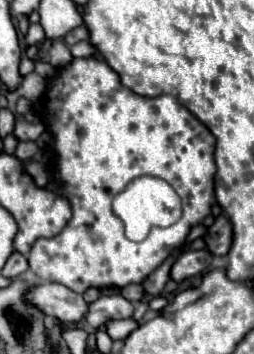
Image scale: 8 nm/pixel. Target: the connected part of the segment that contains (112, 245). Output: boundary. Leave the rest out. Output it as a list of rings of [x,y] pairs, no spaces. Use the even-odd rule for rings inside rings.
[[[74,58],[68,66],[58,70],[58,74],[48,82],[40,116],[46,128],[54,134],[52,148],[58,156],[56,178],[64,182],[60,194],[70,200],[74,214],[58,236],[36,240],[28,254],[30,270],[38,276],[38,280],[64,284],[76,294],[84,294],[88,288],[124,288],[128,284],[142,284],[148,274],[152,274],[178,246],[186,242],[190,228],[200,224],[204,216],[210,214],[214,202],[216,138],[174,96],[162,94],[156,98],[146,98],[134,94],[130,88],[122,86],[118,74],[98,58]],[[140,176],[166,180],[182,200],[182,218],[168,228],[154,228],[142,242],[130,242],[124,234],[122,220],[112,212],[112,200]]]

